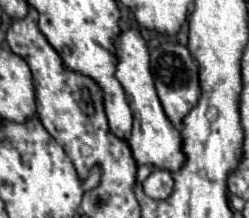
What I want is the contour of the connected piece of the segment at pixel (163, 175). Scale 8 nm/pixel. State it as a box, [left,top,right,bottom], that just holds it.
[142,170,174,200]

